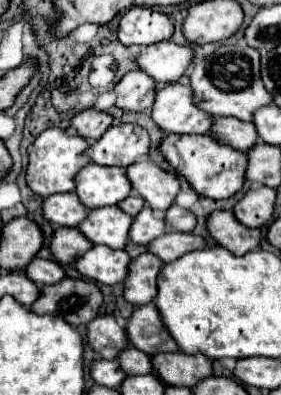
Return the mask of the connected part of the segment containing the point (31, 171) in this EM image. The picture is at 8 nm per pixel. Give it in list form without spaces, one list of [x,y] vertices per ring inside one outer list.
[[[55,126],[41,132],[33,146],[35,150],[29,154],[29,166],[27,166],[27,184],[31,186],[31,190],[43,198],[57,192],[73,192],[77,172],[87,164],[91,164],[91,160],[85,156],[89,142],[73,132],[69,134],[67,130]]]

